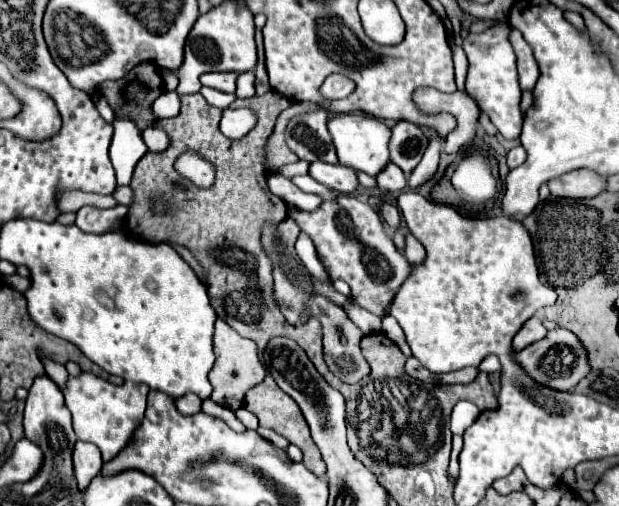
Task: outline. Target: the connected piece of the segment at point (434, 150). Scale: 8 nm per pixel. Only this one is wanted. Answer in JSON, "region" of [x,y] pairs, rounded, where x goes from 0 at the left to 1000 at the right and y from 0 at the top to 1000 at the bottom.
{"region":[[[703,269],[693,277],[693,289],[680,312],[680,320],[674,324],[674,332],[664,340],[661,348],[661,372],[674,372],[683,360],[690,360],[703,340],[706,340],[706,324],[709,324],[709,304],[712,304],[712,269]]]}

